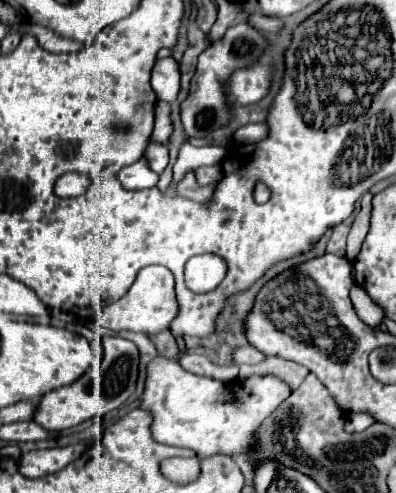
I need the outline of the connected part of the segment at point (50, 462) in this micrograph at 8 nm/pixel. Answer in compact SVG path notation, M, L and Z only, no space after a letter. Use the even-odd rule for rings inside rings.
M75 445L67 447L53 447L53 449L37 449L23 453L19 459L19 471L25 477L43 477L49 473L55 473L69 463L75 461Z

